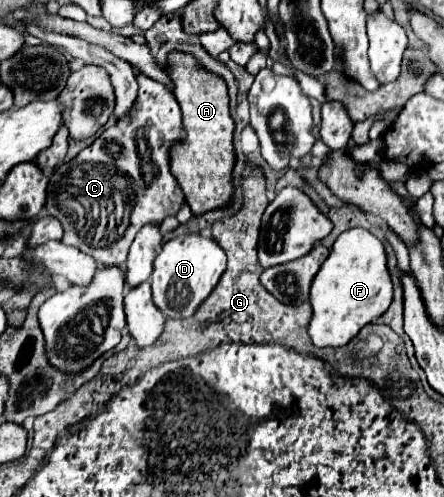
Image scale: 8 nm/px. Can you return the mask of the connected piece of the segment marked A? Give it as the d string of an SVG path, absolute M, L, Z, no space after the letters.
M171 51L165 65L173 81L173 95L183 111L185 139L177 141L171 149L171 175L179 181L183 195L195 215L209 209L223 207L231 199L231 171L235 163L233 153L233 119L229 115L227 83L211 71L203 71L191 55Z

